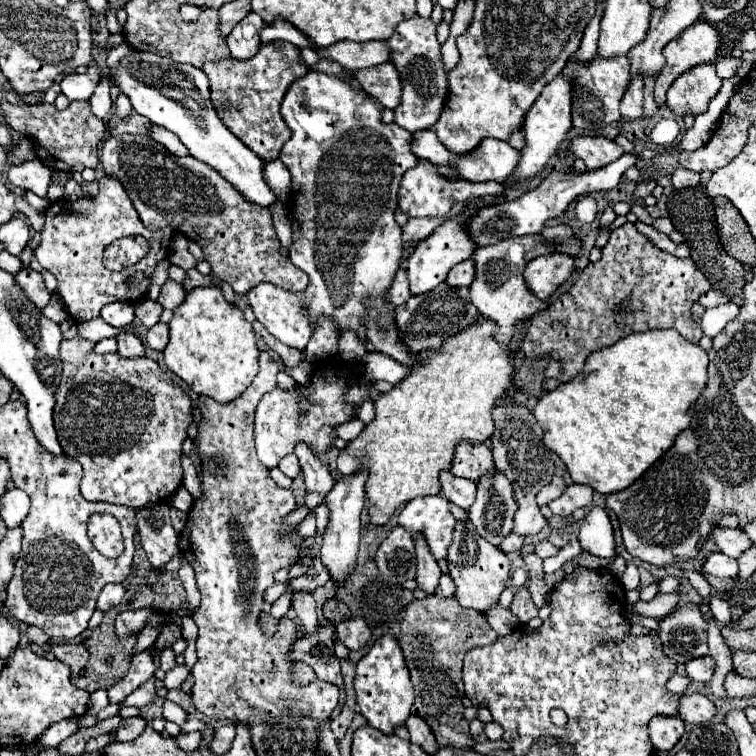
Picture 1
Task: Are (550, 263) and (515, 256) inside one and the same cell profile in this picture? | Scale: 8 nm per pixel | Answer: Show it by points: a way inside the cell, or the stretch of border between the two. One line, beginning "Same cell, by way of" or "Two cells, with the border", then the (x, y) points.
Two cells, with the border (546, 301), (535, 296), (533, 291), (527, 286), (524, 279), (524, 271), (526, 263), (529, 263), (536, 257), (556, 252)

